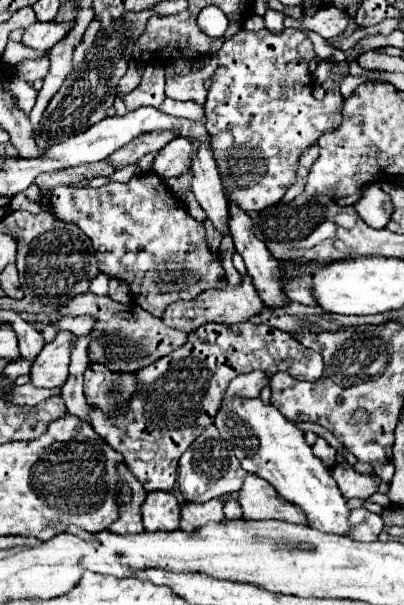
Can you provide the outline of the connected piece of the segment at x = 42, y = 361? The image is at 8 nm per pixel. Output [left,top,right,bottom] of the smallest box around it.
[31,331,77,387]

